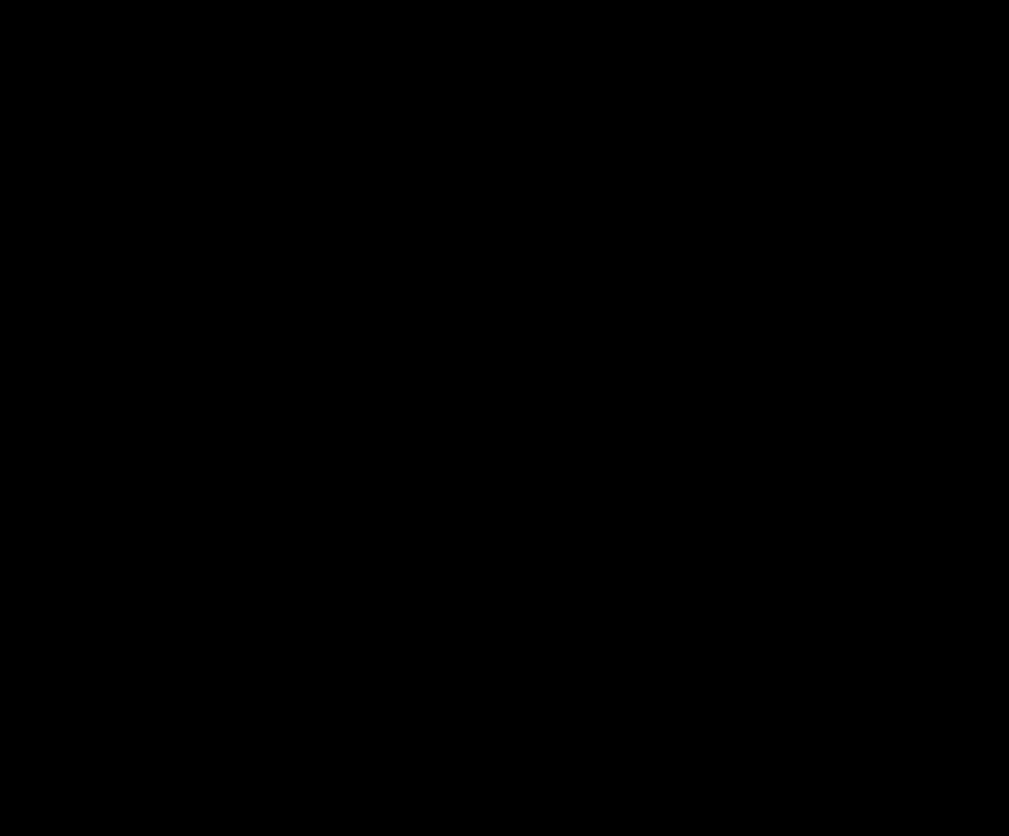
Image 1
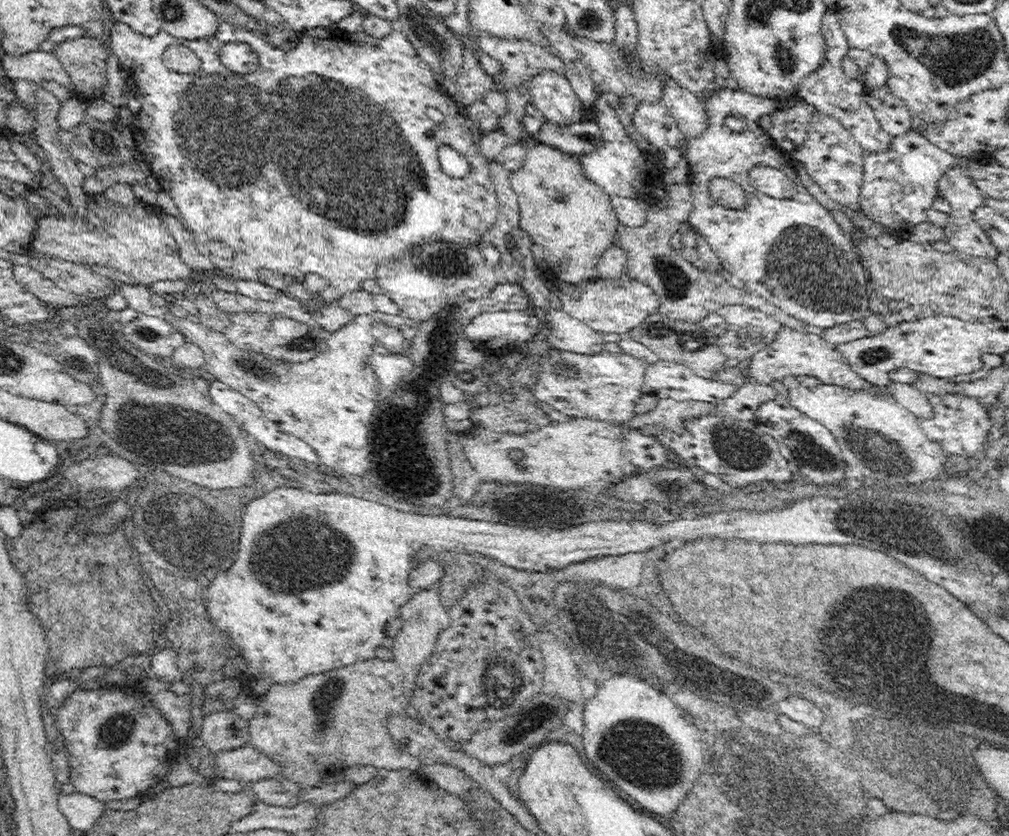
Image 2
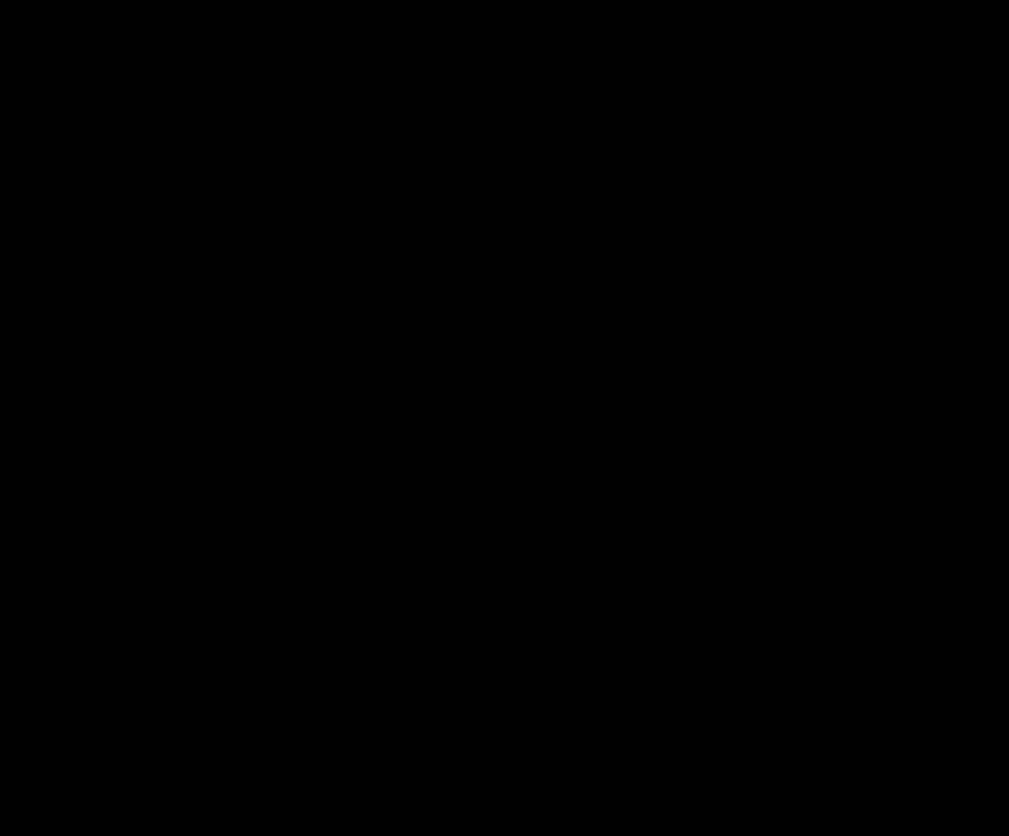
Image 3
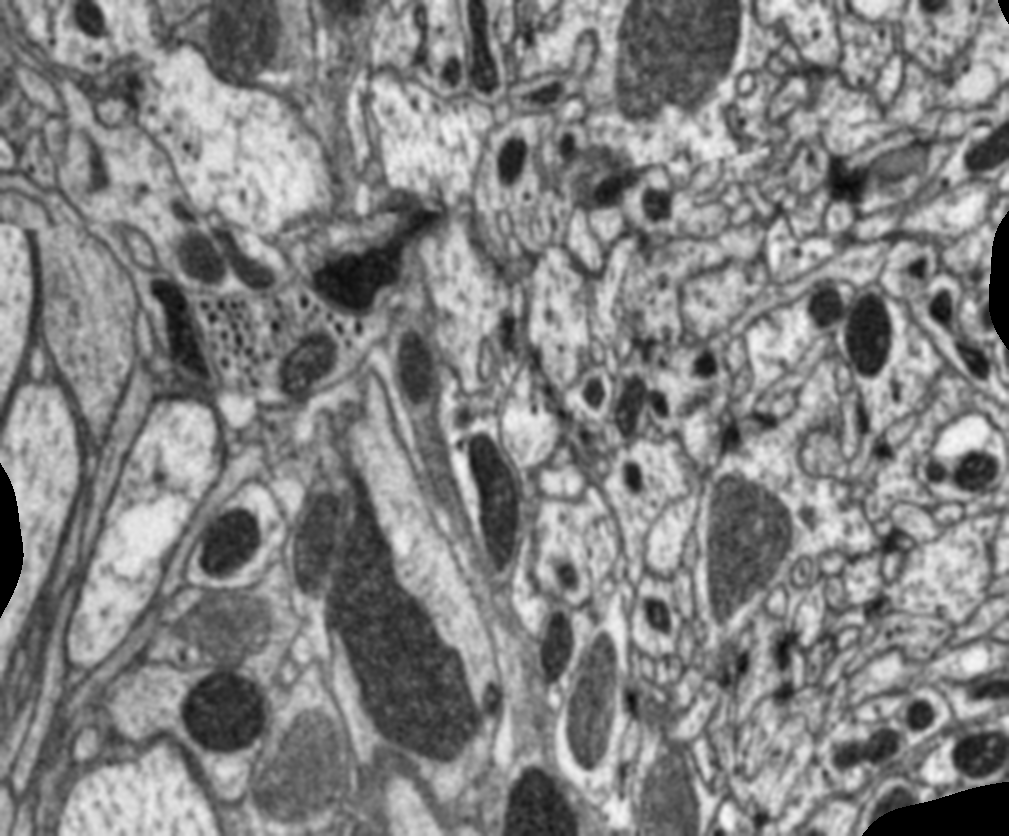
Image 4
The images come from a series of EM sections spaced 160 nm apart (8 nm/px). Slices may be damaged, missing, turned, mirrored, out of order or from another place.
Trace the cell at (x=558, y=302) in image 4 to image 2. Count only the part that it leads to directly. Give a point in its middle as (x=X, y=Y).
(x=611, y=382)

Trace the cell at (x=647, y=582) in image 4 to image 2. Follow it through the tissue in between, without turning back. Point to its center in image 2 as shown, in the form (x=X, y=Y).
(x=946, y=350)

